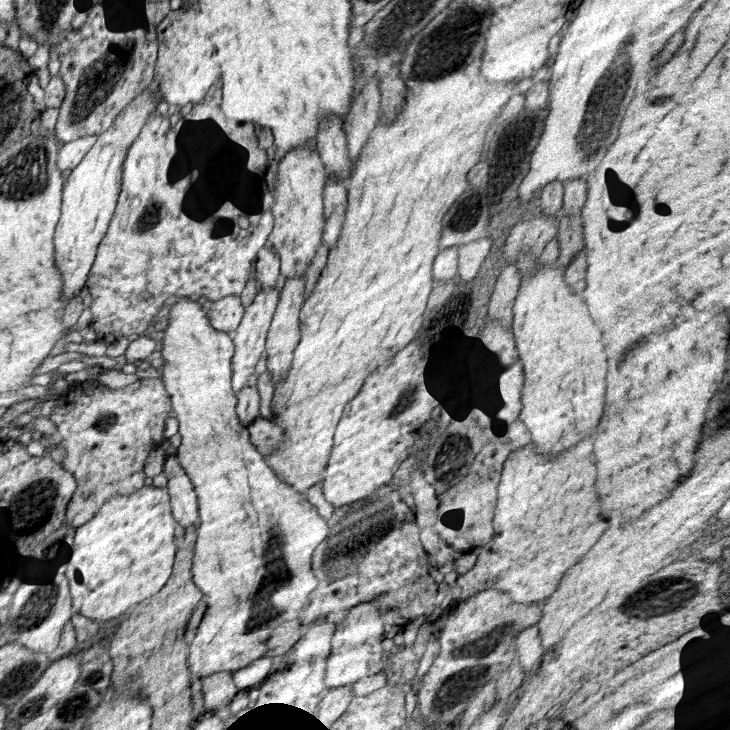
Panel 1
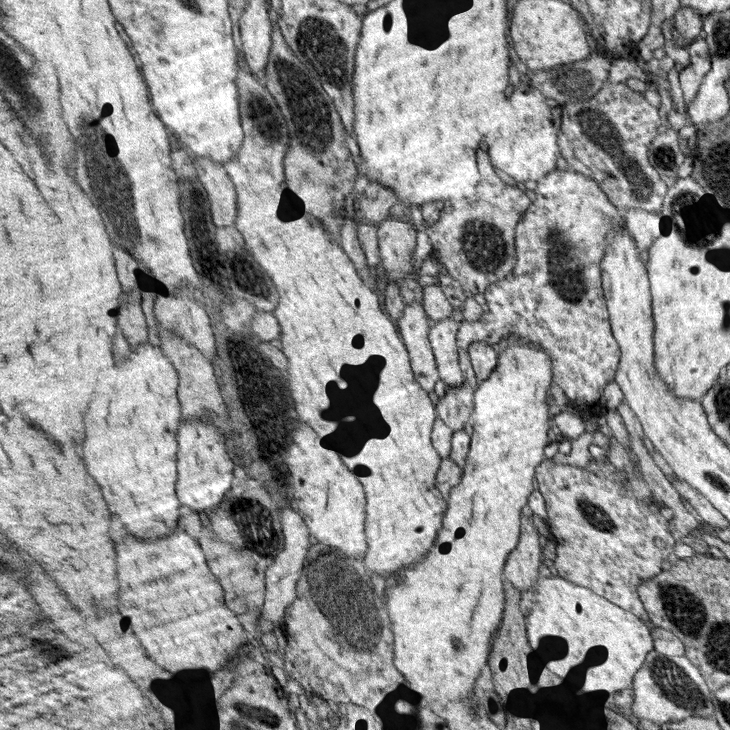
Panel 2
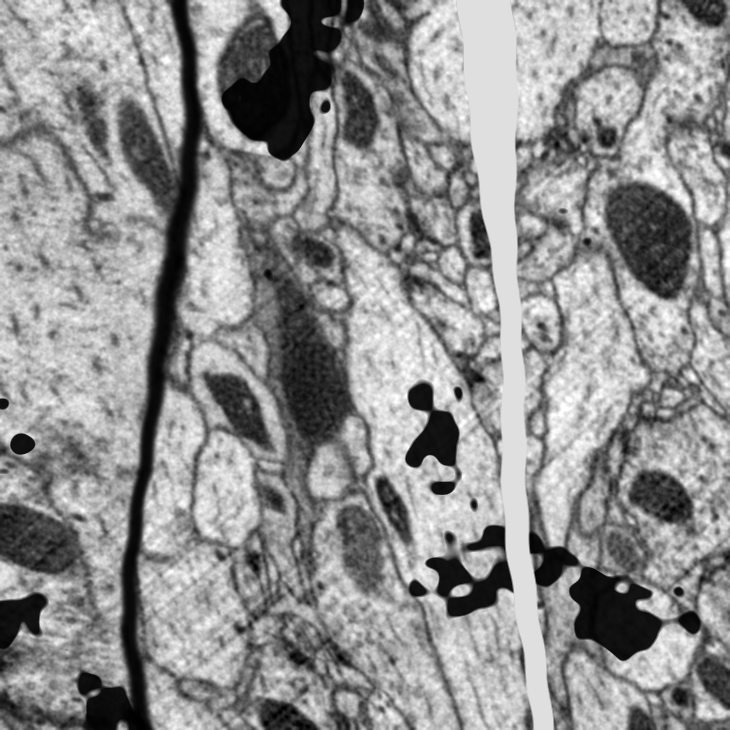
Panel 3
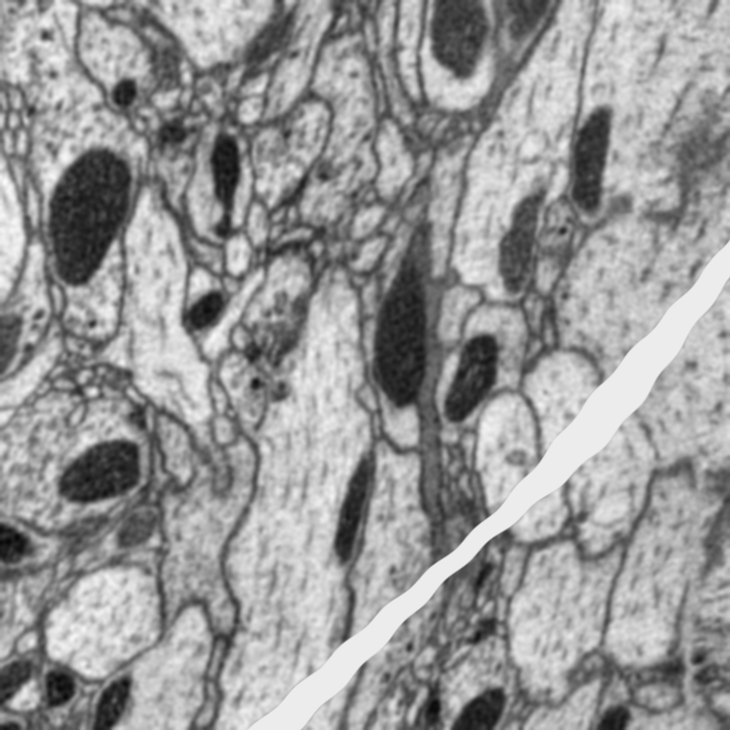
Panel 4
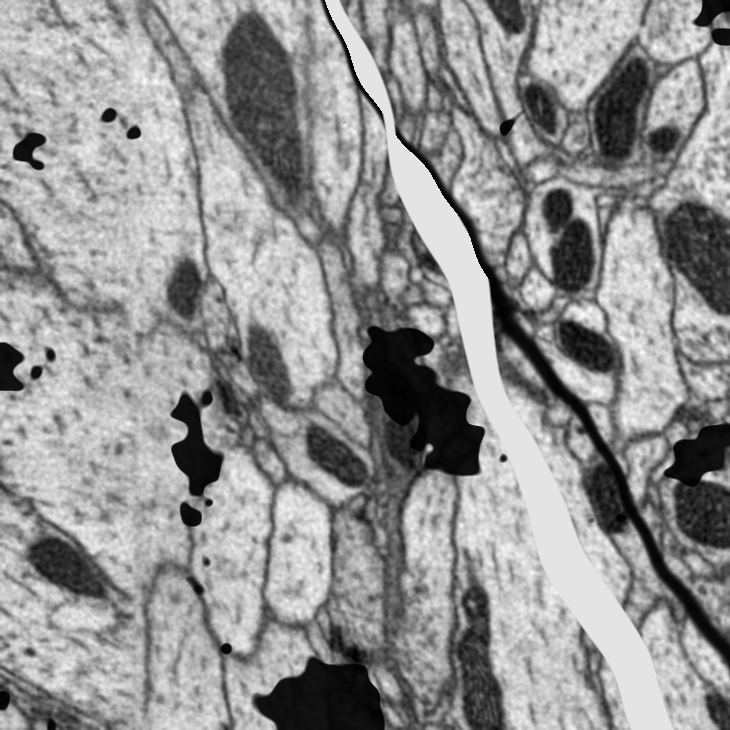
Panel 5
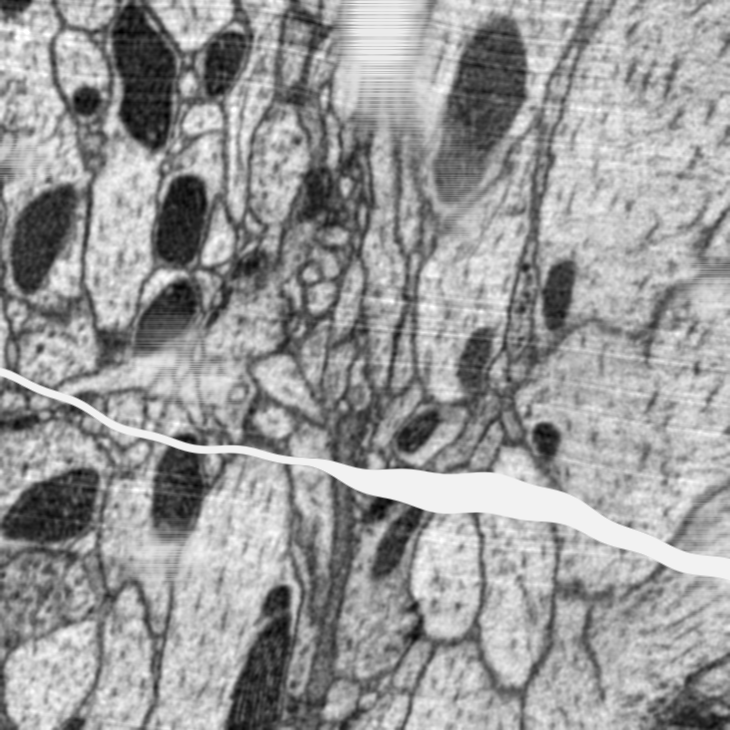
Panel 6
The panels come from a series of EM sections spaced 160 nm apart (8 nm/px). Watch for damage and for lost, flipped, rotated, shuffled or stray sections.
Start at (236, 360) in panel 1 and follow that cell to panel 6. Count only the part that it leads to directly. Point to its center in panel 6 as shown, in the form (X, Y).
(219, 245)

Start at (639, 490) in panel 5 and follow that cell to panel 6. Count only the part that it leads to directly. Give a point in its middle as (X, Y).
(123, 412)

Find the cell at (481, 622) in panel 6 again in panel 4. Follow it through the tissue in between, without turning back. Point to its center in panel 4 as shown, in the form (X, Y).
(609, 461)

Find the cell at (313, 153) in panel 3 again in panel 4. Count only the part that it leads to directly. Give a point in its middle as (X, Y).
(396, 162)

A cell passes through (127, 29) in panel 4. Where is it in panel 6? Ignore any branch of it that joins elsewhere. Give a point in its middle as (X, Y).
(80, 72)

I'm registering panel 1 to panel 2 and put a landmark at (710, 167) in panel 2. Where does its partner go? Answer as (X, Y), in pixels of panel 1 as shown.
(4, 104)

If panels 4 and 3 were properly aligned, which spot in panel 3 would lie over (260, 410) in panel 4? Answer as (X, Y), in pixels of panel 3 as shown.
(492, 432)

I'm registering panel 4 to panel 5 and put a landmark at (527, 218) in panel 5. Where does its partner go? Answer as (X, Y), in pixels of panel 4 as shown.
(245, 160)

